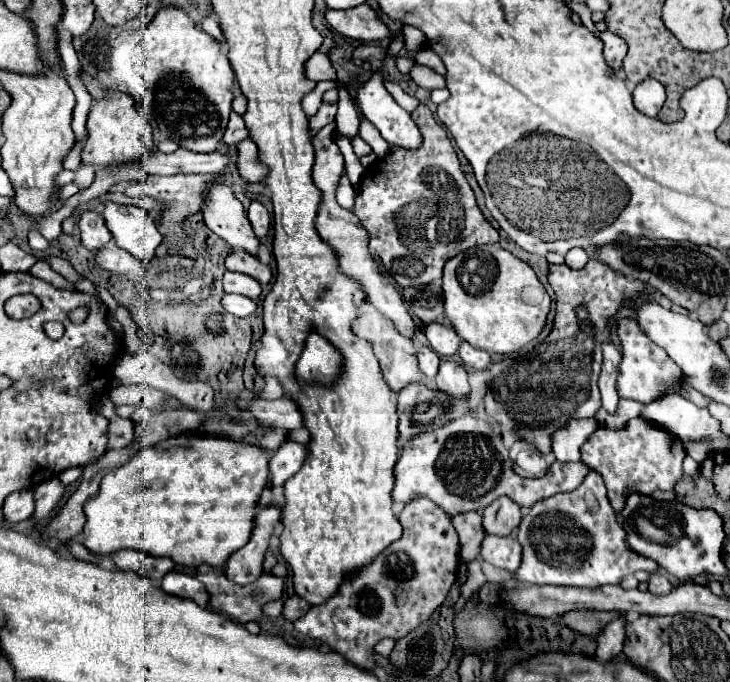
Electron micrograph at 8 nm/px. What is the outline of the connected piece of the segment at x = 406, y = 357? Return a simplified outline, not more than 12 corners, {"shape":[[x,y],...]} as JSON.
{"shape":[[371,303],[353,331],[371,343],[383,379],[399,393],[423,381],[415,341]]}

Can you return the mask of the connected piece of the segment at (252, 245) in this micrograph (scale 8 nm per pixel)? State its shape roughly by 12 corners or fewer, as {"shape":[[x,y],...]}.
{"shape":[[211,183],[201,207],[207,227],[233,249],[257,255],[243,205]]}

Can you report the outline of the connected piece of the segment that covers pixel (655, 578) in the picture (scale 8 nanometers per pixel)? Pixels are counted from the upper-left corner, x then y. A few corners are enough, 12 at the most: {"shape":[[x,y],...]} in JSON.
{"shape":[[663,575],[649,577],[649,591],[665,595],[673,583]]}

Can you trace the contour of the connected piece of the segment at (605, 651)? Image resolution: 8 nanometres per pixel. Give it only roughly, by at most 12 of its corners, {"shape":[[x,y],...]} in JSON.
{"shape":[[625,619],[609,623],[597,637],[597,661],[623,651]]}

